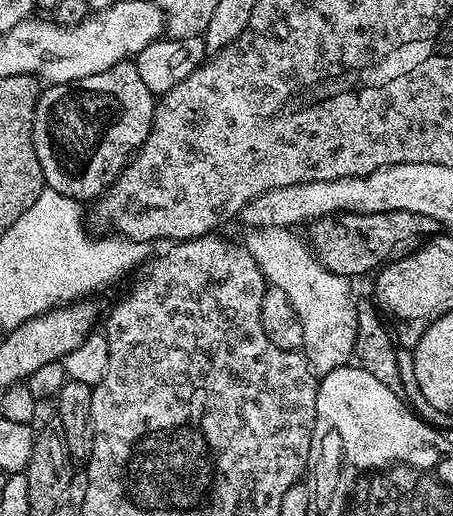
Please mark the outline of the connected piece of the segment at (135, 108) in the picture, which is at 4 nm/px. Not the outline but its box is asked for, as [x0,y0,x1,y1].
[32,60,157,204]

